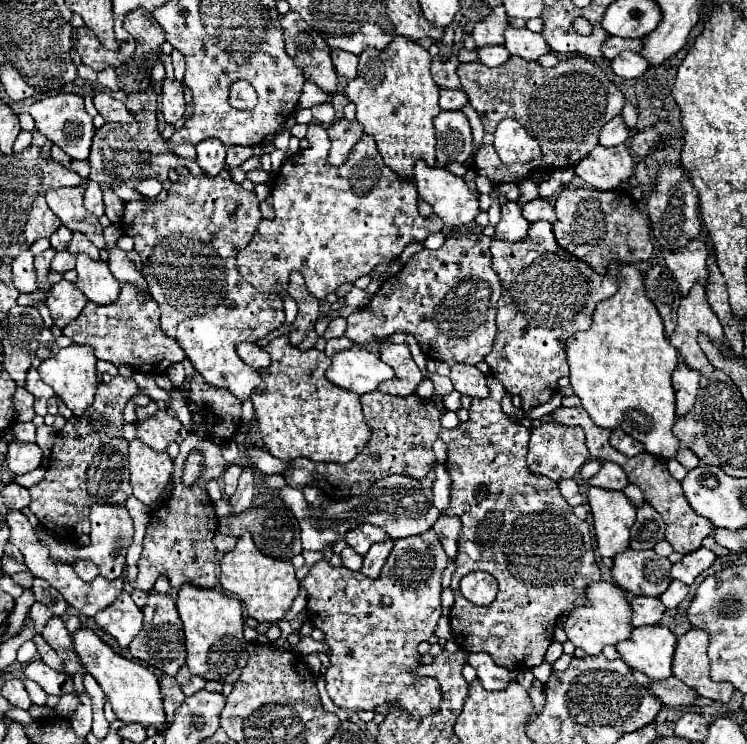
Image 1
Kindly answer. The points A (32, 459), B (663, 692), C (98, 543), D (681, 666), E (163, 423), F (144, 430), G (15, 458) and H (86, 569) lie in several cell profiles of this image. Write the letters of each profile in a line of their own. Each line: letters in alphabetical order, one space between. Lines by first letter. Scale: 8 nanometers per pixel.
A G
B
C
D
E F
H

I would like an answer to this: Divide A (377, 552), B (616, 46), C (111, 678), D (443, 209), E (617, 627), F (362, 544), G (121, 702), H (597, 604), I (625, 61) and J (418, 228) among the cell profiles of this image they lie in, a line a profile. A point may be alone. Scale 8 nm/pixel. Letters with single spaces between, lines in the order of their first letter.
A
B
C G
D
E H
F
I
J

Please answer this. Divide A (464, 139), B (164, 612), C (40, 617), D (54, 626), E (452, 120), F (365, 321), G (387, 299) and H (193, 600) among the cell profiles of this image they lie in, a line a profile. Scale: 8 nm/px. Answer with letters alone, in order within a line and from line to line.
A E
B
C
D
F G
H

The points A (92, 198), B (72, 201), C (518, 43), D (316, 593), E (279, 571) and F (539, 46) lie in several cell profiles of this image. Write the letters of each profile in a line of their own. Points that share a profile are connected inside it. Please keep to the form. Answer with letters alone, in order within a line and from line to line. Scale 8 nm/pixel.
A
B
C F
D
E

